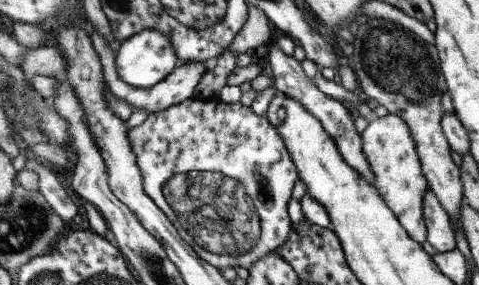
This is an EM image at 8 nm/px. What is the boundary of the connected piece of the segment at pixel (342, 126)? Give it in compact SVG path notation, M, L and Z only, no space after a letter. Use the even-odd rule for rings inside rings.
M278 46L270 47L269 63L274 77L273 87L277 90L277 93L288 94L292 98L299 100L303 105L306 105L307 109L324 123L325 131L333 138L345 163L353 167L357 173L360 173L365 178L365 181L368 181L375 188L374 181L372 180L374 177L372 177L371 170L368 168L365 156L360 152L360 134L355 132L353 122L351 121L350 111L352 108L317 89L315 78L305 75L300 61L297 61L292 55L287 55Z

